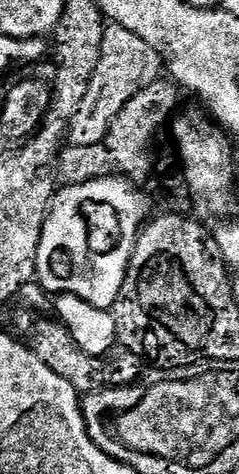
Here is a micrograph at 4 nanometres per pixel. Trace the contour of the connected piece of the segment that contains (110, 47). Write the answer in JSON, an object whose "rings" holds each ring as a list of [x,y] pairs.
{"rings":[[[110,24],[105,29],[98,66],[95,67],[94,74],[91,75],[86,97],[83,99],[80,107],[83,117],[85,115],[84,144],[94,145],[97,141],[101,140],[109,128],[109,123],[117,118],[119,111],[123,111],[123,107],[127,107],[127,103],[131,99],[135,99],[135,95],[139,95],[139,91],[147,88],[152,81],[158,80],[162,76],[162,73],[163,62],[160,55],[152,47],[147,43],[143,43],[143,39],[139,39],[139,35],[131,35],[131,31],[127,31],[118,25]]]}

